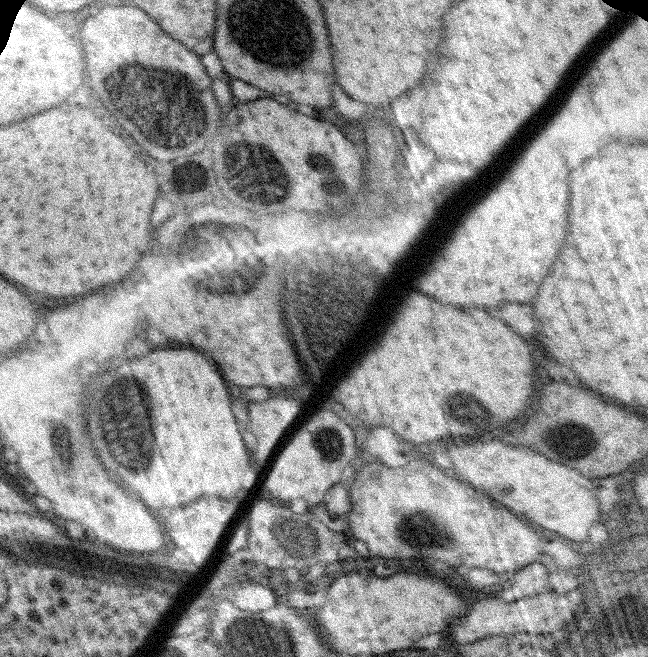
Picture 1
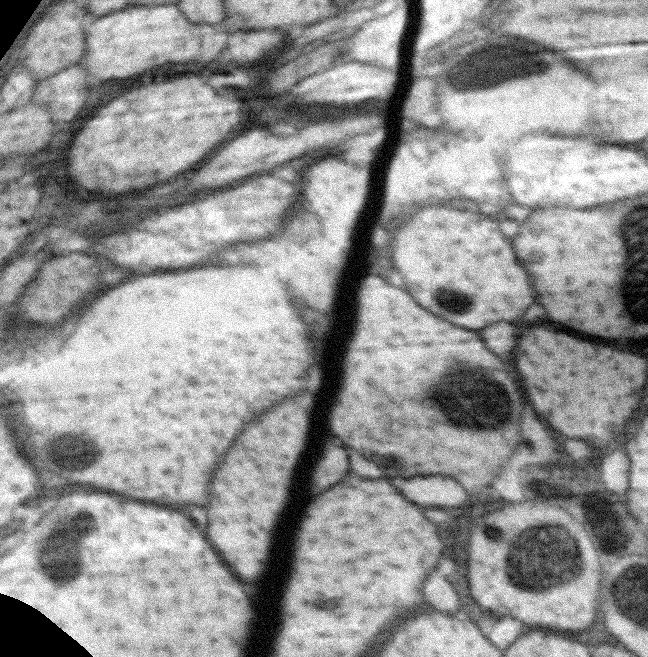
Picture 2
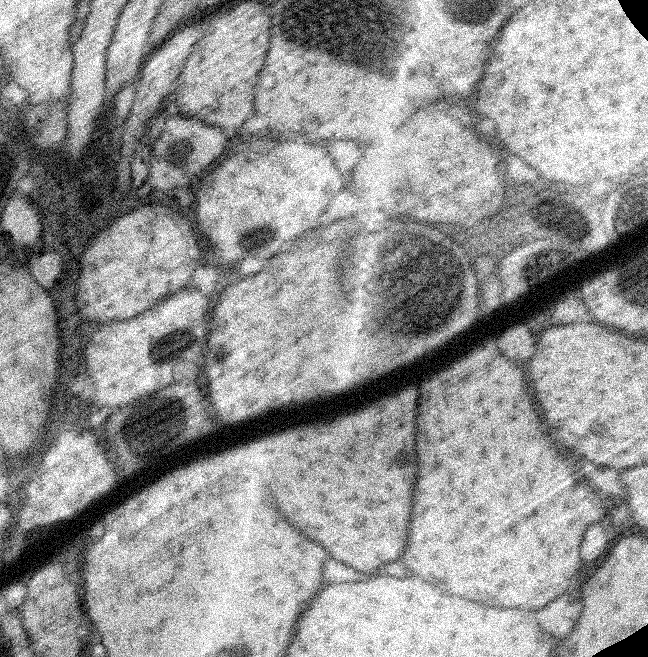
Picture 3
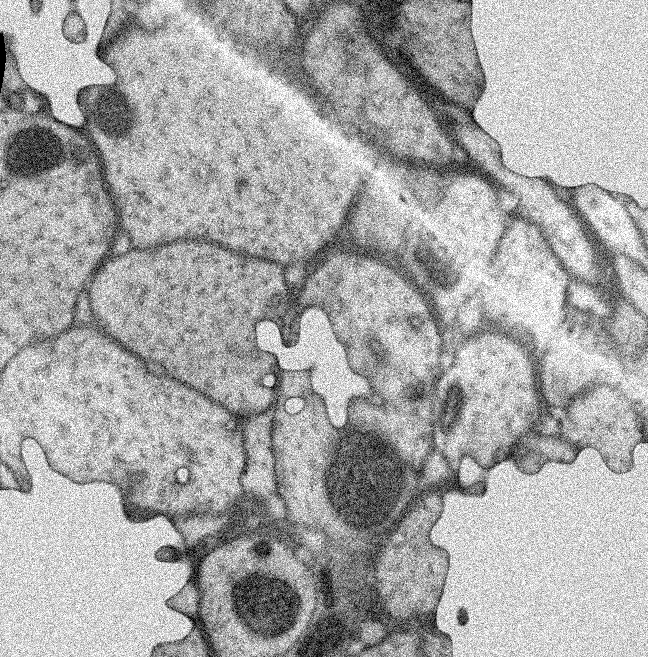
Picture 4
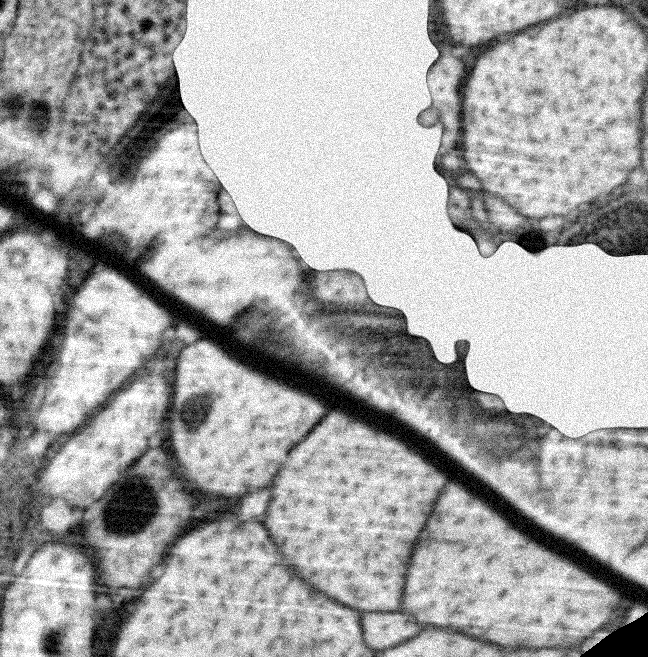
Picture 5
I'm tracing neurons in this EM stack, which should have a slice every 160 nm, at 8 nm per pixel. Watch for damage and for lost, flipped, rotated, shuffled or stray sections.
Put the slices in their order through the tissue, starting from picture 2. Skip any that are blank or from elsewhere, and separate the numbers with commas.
2, 4, 3, 5, 1

